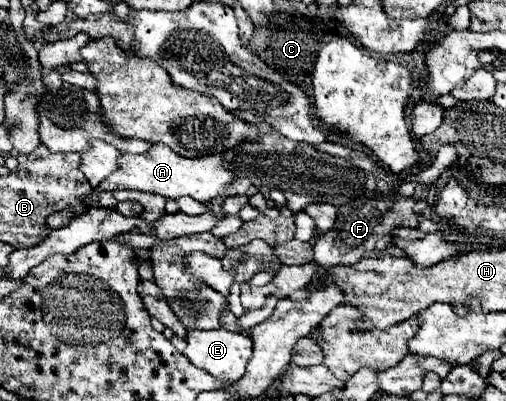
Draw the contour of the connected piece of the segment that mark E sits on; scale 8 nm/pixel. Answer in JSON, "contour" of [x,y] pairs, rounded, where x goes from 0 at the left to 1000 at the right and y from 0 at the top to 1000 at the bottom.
{"contour":[[[443,818],[431,823],[383,823],[372,828],[368,838],[368,873],[364,888],[387,913],[399,918],[407,928],[415,928],[419,938],[435,938],[443,948],[474,948],[474,938],[486,933],[486,908],[498,888],[498,848],[482,833],[466,833]]]}

